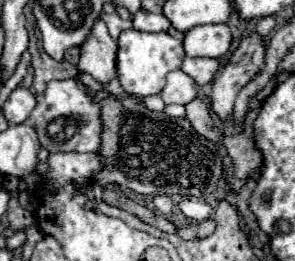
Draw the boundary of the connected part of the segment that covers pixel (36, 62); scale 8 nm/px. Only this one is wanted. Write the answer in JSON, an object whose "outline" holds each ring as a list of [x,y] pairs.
{"outline":[[[36,28],[30,32],[30,48],[28,48],[30,56],[32,56],[32,68],[34,68],[34,80],[32,86],[36,90],[36,94],[44,94],[46,84],[50,80],[76,80],[76,74],[72,74],[74,66],[68,62],[56,62],[52,60],[44,48],[40,46],[40,36],[36,32]]]}

